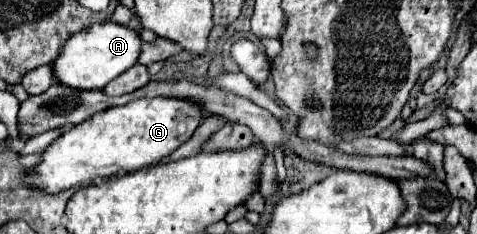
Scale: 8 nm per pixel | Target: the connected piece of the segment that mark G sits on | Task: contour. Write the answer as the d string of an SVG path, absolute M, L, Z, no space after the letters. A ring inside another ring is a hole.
M187 97L137 99L121 107L111 107L99 115L91 115L55 139L27 183L47 193L59 193L69 187L87 185L99 177L115 175L119 169L131 173L155 165L185 143L195 133L201 119L203 105Z

